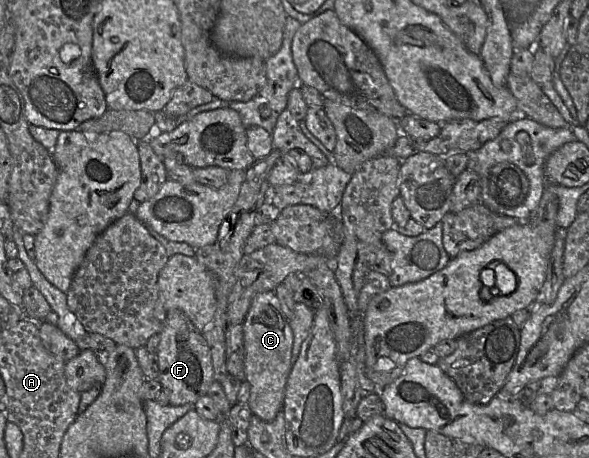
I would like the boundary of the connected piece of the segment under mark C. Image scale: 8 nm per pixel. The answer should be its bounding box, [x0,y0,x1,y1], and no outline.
[242,291,294,422]

